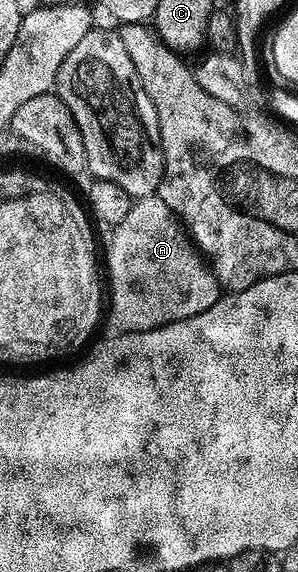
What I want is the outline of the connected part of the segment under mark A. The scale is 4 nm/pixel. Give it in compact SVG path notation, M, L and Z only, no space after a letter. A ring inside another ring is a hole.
M154 195L136 198L123 223L112 226L110 233L113 234L109 237L109 250L106 251L105 257L103 253L104 264L105 261L109 264L107 293L108 296L109 293L113 296L113 313L124 332L151 331L155 327L163 327L191 315L199 315L223 296L221 285L208 260L193 244L185 226L178 221L171 207L163 203L161 197Z

